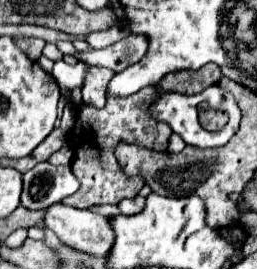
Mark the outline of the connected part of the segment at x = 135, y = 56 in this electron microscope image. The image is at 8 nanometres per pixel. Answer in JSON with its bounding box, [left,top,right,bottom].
[73,35,148,73]

